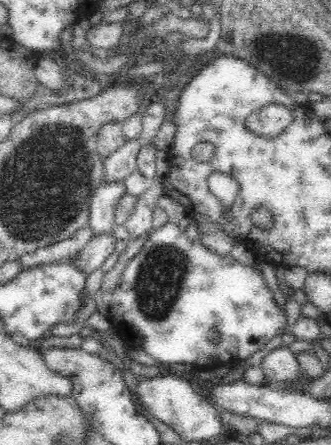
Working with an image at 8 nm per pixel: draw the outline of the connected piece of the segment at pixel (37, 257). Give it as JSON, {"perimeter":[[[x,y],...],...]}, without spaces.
{"perimeter":[[[90,227],[77,230],[70,238],[61,239],[44,248],[37,248],[19,258],[24,268],[30,268],[50,263],[74,260],[79,252],[92,238]]]}

